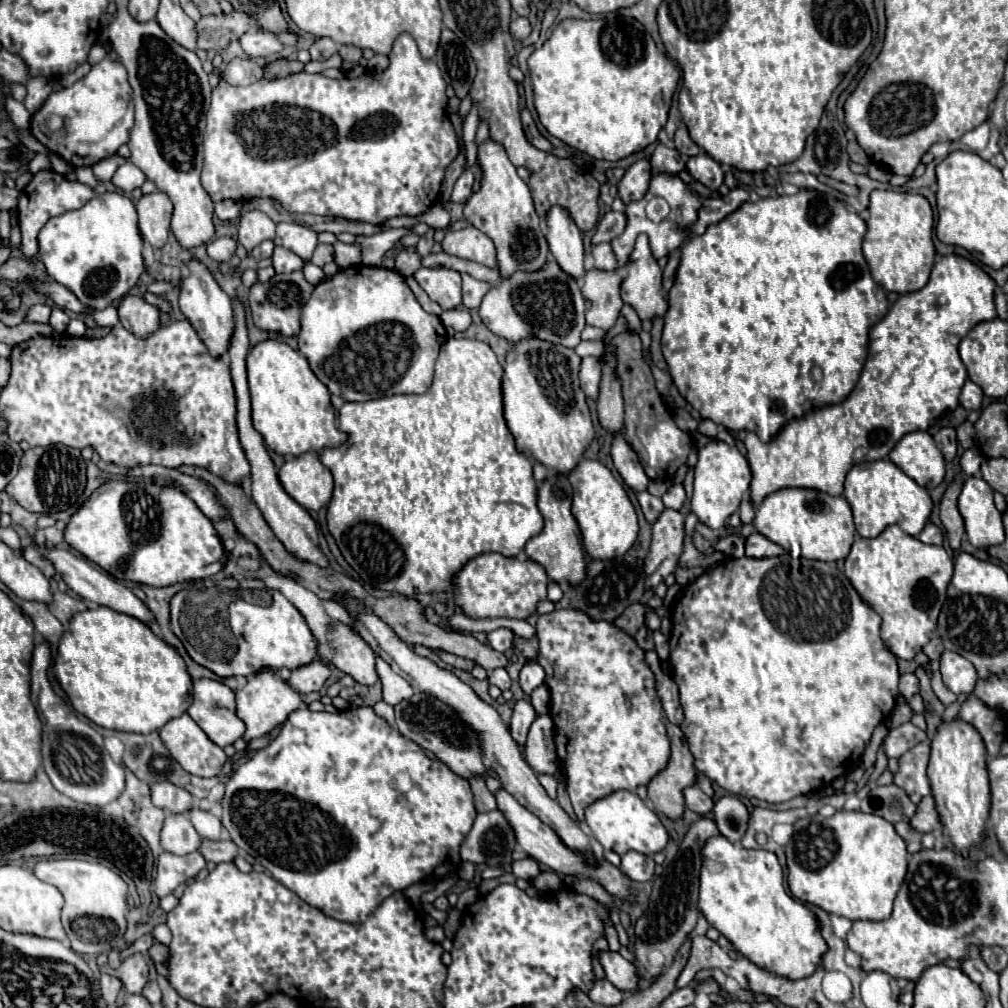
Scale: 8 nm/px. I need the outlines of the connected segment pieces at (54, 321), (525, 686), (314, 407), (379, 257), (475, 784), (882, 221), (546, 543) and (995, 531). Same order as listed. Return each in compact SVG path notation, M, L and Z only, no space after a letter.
M53 307L53 311L51 311L51 319L49 319L49 325L51 325L53 329L57 329L57 331L65 331L67 325L69 325L69 317L67 317L67 313L61 311L59 307Z
M525 663L525 667L521 669L521 677L519 677L519 685L523 693L531 695L531 691L543 685L543 681L545 681L543 667L539 663Z
M265 339L247 353L247 375L253 405L253 427L265 439L265 445L283 457L297 457L307 451L323 451L325 447L339 447L345 443L345 433L335 427L335 409L329 401L329 389L313 375L307 359L277 339Z
M401 227L401 229L387 229L383 233L375 233L371 237L357 237L357 243L363 249L363 265L369 267L379 267L383 261L383 255L403 237L411 235L411 227Z
M473 775L467 779L469 785L471 785L471 791L473 791L473 801L475 801L475 809L479 813L485 813L485 811L493 811L497 807L495 803L495 797L493 793L487 789L485 781L481 775Z
M873 191L869 203L867 233L863 239L863 255L873 279L887 291L911 293L919 291L927 281L935 261L933 247L933 211L923 195Z
M549 471L547 479L537 487L537 507L545 519L545 527L539 535L531 537L525 545L525 553L529 559L537 561L545 567L547 575L555 583L581 583L585 577L585 549L581 543L581 531L577 527L577 521L571 513L571 483L569 477L557 471Z
M981 477L965 479L957 505L973 547L983 549L1005 541L1001 513L993 505L993 489Z

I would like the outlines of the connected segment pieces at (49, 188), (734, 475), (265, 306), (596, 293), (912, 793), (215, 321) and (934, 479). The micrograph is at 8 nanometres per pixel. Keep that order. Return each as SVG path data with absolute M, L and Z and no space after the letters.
M39 171L39 173L35 173L31 183L23 189L23 193L19 197L19 207L17 207L19 227L21 227L21 235L23 235L21 251L25 253L25 257L29 257L29 259L37 257L37 235L39 235L43 225L51 217L61 215L65 211L79 209L79 207L83 207L93 197L95 197L95 189L85 185L85 183L69 181L65 175L59 175L55 171Z
M709 441L705 447L699 447L699 461L695 465L695 491L691 497L691 509L701 523L719 529L725 525L731 513L739 509L743 495L749 491L751 469L747 459L735 445L723 441Z
M293 271L287 275L275 275L267 283L255 283L249 293L249 307L253 313L253 321L259 329L277 331L283 335L297 335L299 333L299 315L303 305L313 293L313 285L305 281L301 271Z
M589 269L585 273L583 281L583 295L593 301L591 311L585 313L587 325L601 327L603 331L609 331L623 307L621 295L619 295L621 275L617 271L599 271Z
M919 743L899 757L899 769L893 775L893 783L901 787L909 799L917 805L925 795L931 793L931 785L927 779L927 763L929 763L929 743Z
M191 259L187 263L187 269L187 277L183 277L179 283L179 307L189 323L195 327L197 335L207 345L211 355L225 355L229 349L229 339L233 335L233 301L219 287L205 263L201 263L199 259Z
M927 431L905 435L893 447L889 459L923 487L937 487L945 477L945 459Z

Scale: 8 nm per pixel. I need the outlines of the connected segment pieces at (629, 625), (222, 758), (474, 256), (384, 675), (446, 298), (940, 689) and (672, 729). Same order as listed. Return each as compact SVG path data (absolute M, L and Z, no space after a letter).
M633 603L631 607L625 609L625 613L621 617L617 617L615 621L615 627L621 629L623 633L627 633L629 637L635 637L637 629L643 625L643 605L639 603Z
M187 713L171 719L159 735L173 759L177 759L177 763L181 763L191 775L215 777L227 761L225 751L215 745Z
M467 225L459 231L449 231L441 245L443 245L443 251L449 255L477 261L477 263L483 263L487 267L497 265L493 241L485 233L475 229L473 225Z
M377 655L377 673L383 683L383 701L389 705L397 705L403 699L409 699L415 689L399 675L393 673L393 669Z
M419 267L413 277L429 299L441 305L441 309L455 309L461 305L461 275L457 271L445 267Z
M935 671L933 673L933 676L931 678L931 686L935 695L945 706L948 706L951 703L957 701L957 695L955 695L953 692L951 692L944 686L939 671Z
M667 723L667 737L671 741L671 757L667 761L667 767L647 783L647 793L653 805L657 805L657 813L677 819L685 809L681 791L695 783L695 769L693 755L683 739L681 729L673 723Z

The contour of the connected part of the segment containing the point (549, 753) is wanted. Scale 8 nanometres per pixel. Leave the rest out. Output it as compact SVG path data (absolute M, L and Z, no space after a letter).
M539 715L529 729L525 745L525 761L535 773L555 773L559 759L555 753L555 729L549 715Z

